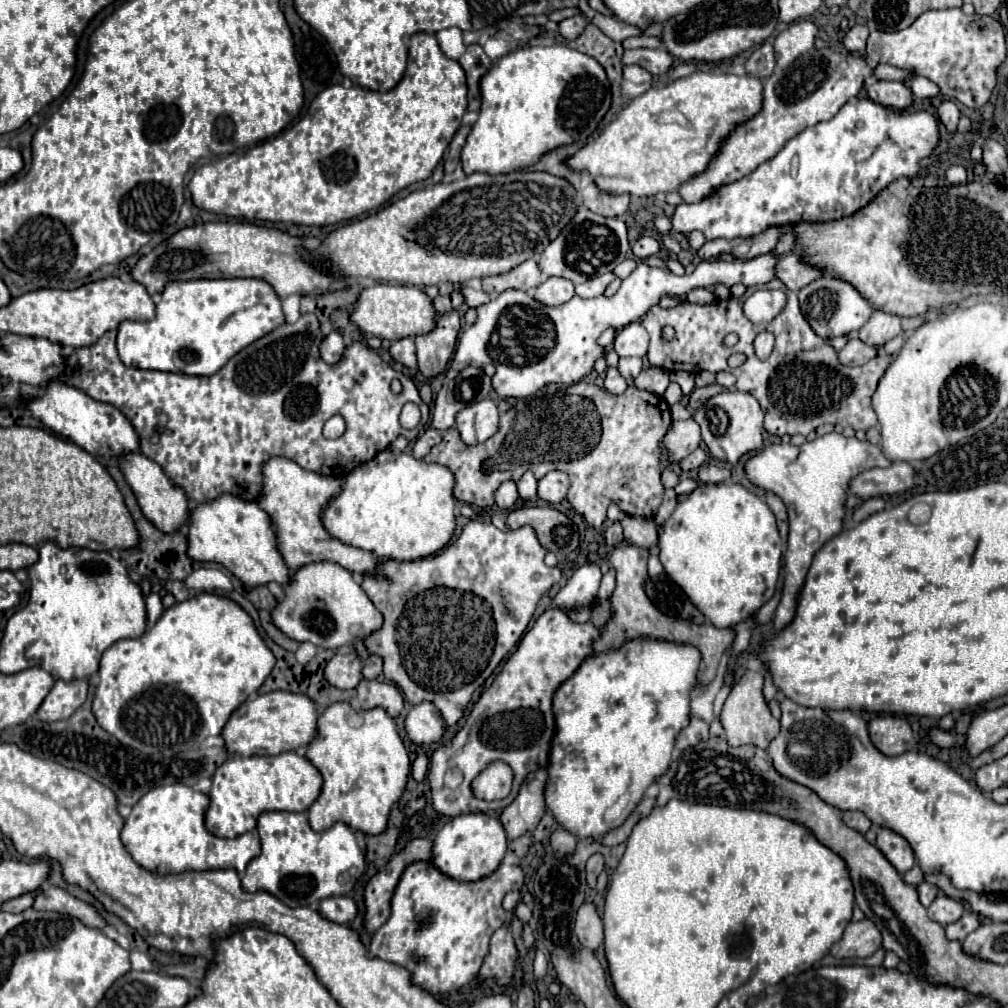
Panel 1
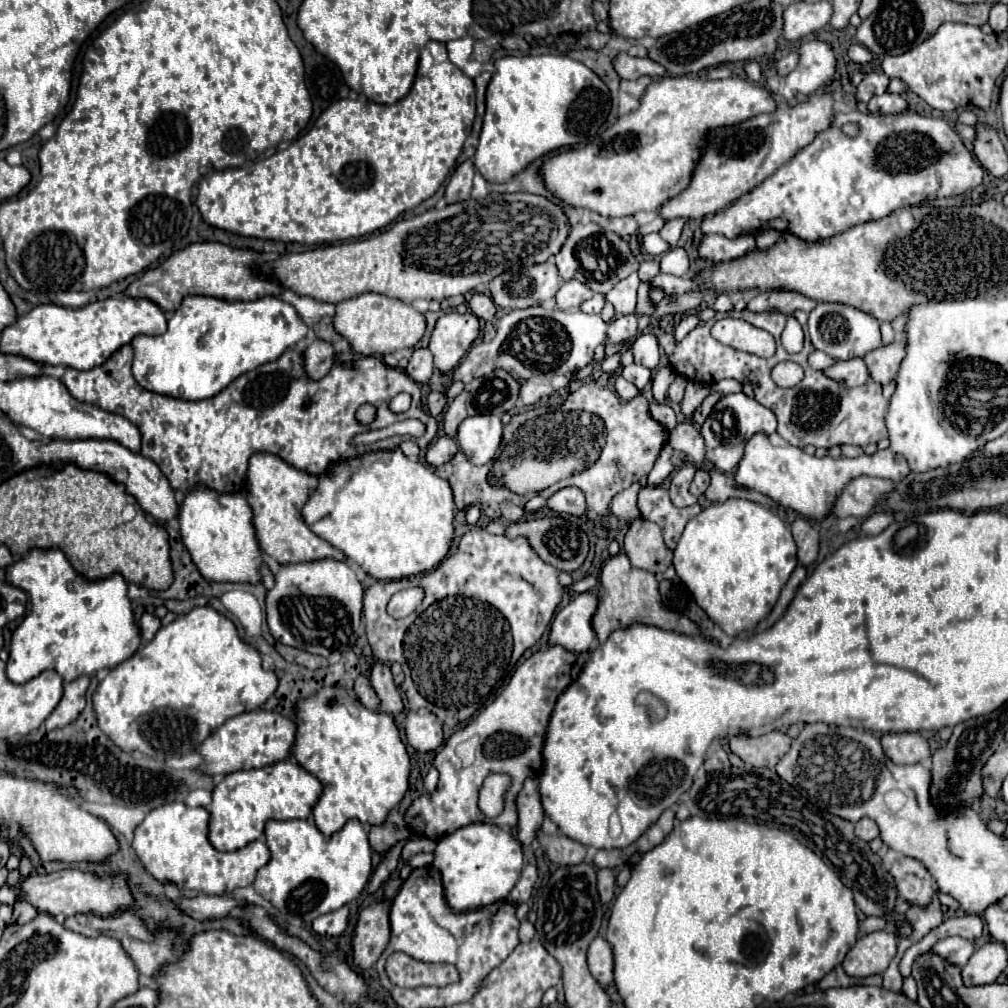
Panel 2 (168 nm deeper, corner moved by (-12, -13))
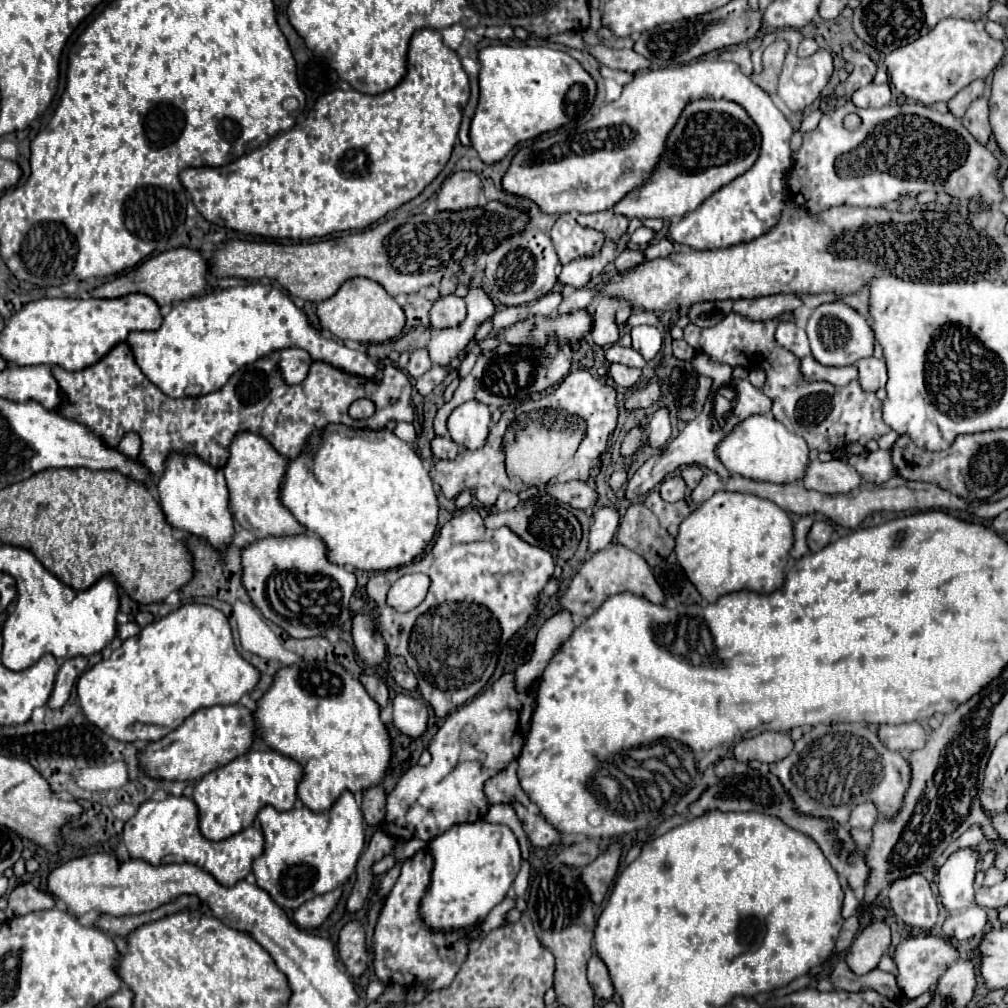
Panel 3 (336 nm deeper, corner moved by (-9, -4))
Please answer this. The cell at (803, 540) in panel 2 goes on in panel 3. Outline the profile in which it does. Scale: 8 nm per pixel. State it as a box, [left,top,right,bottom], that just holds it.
[807,522,833,552]

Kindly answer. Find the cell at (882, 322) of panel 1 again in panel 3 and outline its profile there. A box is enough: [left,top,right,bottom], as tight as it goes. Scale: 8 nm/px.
[857,356,887,390]

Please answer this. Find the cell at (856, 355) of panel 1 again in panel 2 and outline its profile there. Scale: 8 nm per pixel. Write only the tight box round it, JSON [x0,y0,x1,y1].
[824,359,868,387]

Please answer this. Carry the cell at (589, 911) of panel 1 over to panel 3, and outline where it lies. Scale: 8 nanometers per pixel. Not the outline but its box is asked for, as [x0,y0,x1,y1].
[587,952,613,1000]

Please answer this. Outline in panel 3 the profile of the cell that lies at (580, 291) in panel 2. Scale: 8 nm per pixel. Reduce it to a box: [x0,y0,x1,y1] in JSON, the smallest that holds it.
[559,242,617,288]

